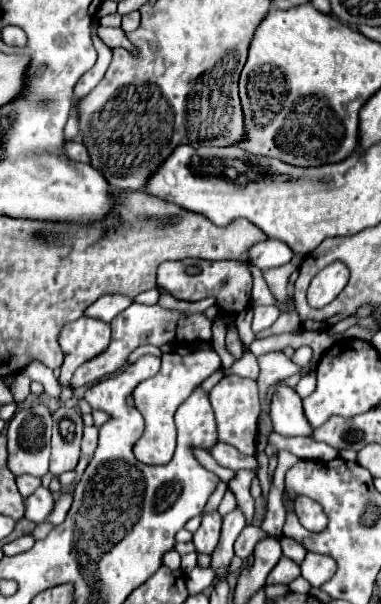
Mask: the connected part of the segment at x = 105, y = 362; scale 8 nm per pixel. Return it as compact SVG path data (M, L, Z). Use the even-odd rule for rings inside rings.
M132 303L128 309L124 309L120 315L116 315L112 319L112 341L108 345L108 349L104 353L100 353L98 357L94 357L92 361L84 363L80 367L80 371L74 373L72 377L72 387L78 389L82 385L90 385L96 383L112 373L116 373L118 369L122 369L128 363L128 355L140 347L140 345L194 345L198 341L210 341L212 339L212 321L202 315L202 313L184 313L184 311L176 311L176 309L164 309L160 305L138 305Z

